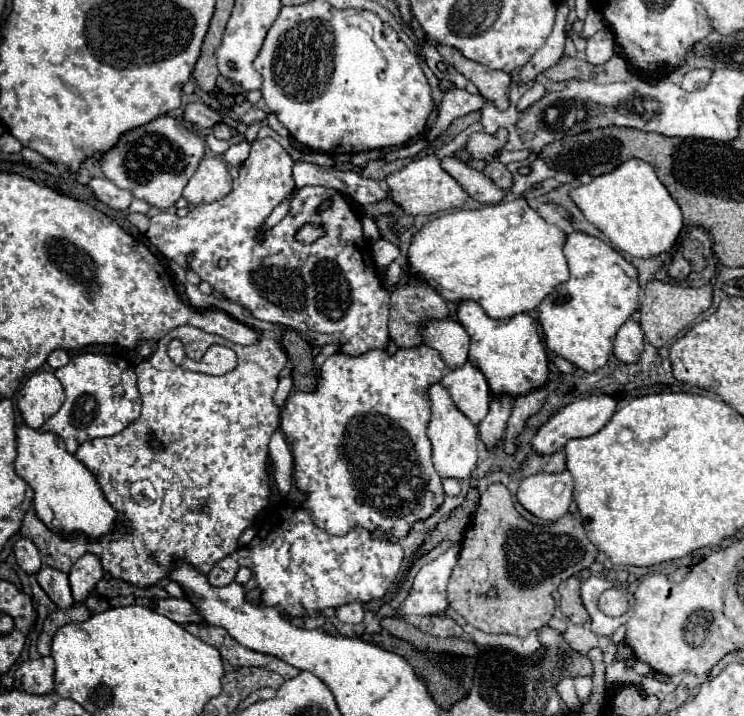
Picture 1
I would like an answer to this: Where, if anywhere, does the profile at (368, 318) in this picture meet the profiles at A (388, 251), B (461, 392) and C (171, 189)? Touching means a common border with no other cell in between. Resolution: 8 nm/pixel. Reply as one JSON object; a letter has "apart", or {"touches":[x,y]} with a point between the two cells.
{"A":{"touches":[372,259]},"B":"apart","C":{"touches":[164,209]}}

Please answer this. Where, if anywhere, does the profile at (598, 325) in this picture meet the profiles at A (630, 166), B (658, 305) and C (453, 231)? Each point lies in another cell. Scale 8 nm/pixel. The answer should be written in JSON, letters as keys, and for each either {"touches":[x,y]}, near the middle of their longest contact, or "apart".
{"A":{"touches":[615,248]},"B":{"touches":[639,299]},"C":{"touches":[568,269]}}

